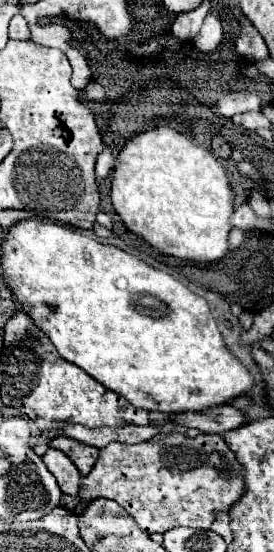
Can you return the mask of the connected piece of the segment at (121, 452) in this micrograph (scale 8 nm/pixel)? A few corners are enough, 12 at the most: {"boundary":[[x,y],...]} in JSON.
{"boundary":[[222,435],[110,443],[82,499],[114,499],[142,531],[208,529],[244,491]]}

